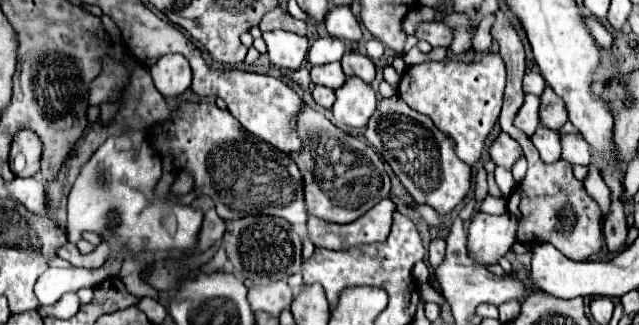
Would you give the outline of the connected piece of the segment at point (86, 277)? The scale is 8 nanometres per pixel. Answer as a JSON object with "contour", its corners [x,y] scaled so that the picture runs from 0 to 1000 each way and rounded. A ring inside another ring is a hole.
{"contour":[[[75,822],[56,865],[53,902],[63,938],[85,938],[100,902],[146,886],[172,852],[166,822],[141,831],[128,822],[85,828]]]}

